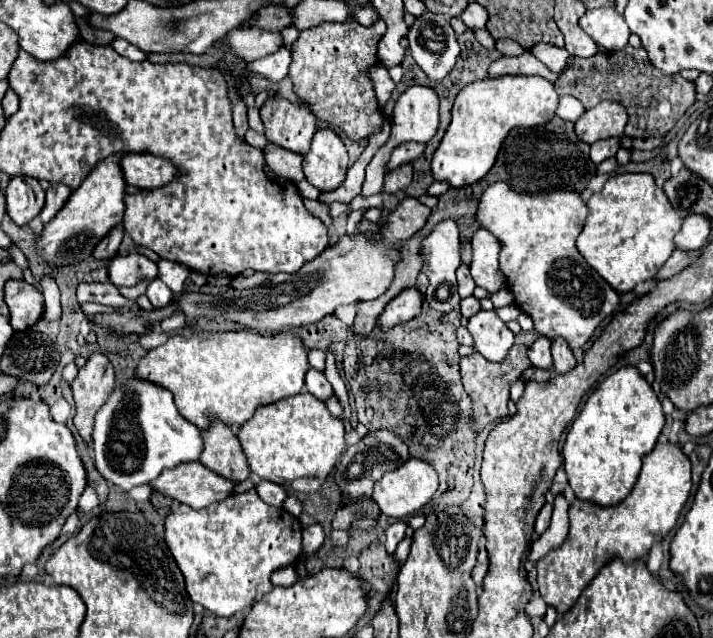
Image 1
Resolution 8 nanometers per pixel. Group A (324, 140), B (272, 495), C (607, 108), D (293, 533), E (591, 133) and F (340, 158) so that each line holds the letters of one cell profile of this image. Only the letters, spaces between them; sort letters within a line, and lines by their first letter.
A F
B
C E
D

